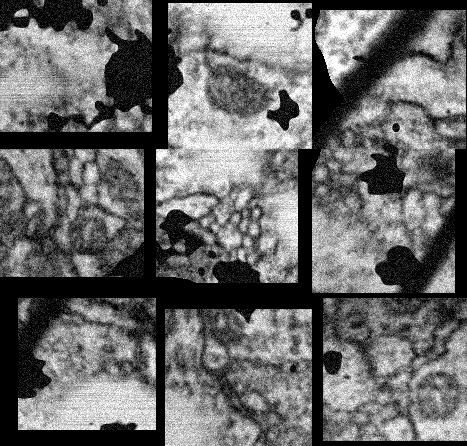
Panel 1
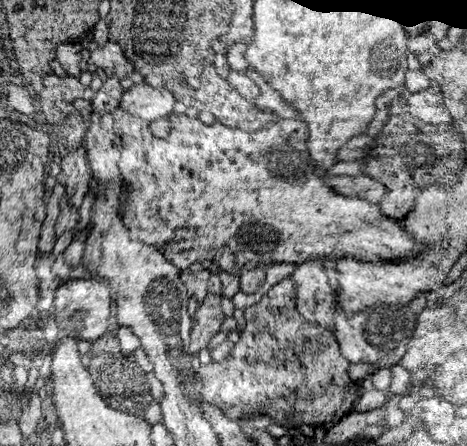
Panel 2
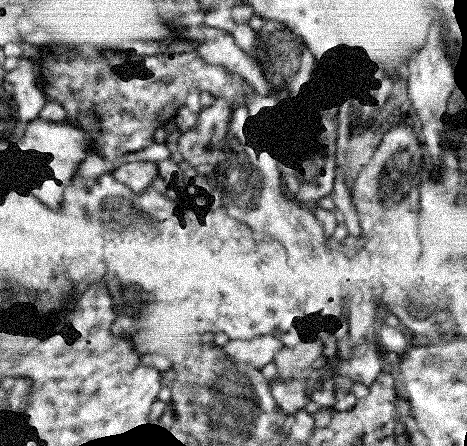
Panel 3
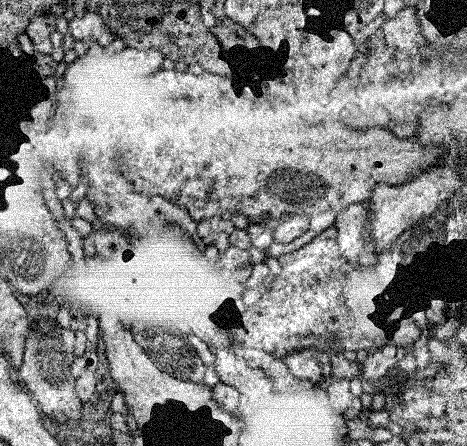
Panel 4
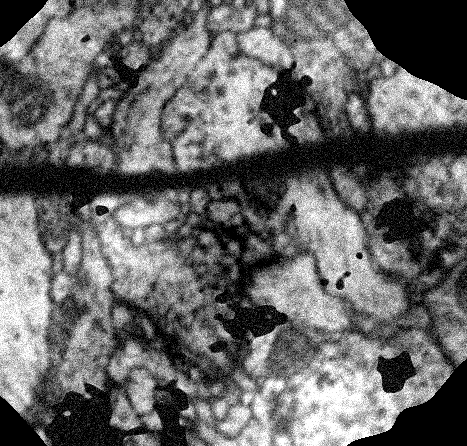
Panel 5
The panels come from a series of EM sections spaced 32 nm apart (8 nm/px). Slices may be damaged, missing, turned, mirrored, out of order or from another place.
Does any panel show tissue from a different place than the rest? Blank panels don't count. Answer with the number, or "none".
none

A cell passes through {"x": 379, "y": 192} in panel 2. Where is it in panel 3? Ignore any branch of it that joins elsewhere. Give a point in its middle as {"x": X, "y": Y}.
{"x": 92, "y": 270}

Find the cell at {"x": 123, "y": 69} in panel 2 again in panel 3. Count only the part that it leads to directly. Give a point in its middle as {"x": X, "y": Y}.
{"x": 291, "y": 397}

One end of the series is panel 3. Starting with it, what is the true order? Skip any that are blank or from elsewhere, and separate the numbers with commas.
3, 5, 1, 4, 2

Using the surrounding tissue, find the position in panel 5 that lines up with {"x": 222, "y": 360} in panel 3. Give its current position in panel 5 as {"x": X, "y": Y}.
{"x": 300, "y": 54}

